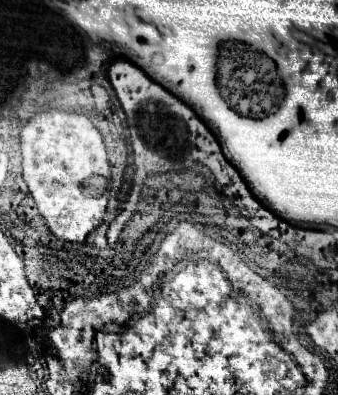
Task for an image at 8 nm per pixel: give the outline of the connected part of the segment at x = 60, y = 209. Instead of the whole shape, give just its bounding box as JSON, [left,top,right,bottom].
[20,109,110,243]

